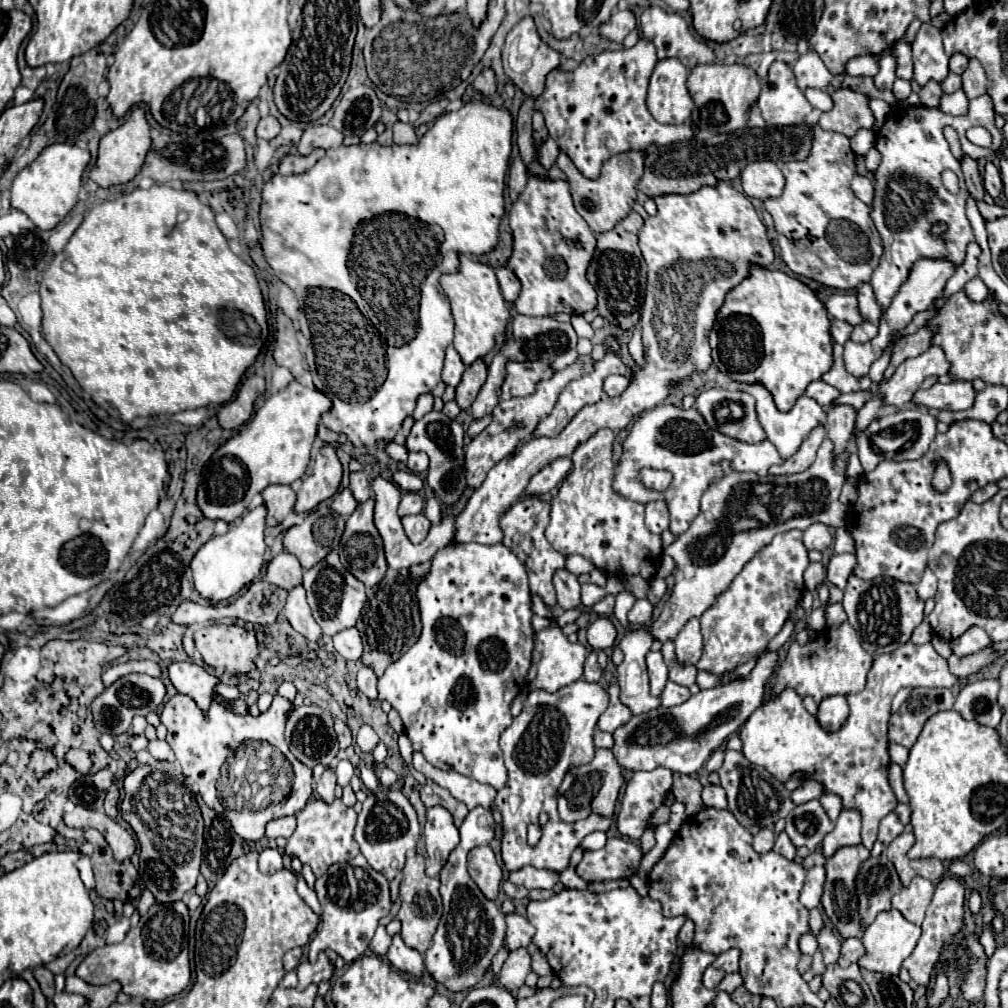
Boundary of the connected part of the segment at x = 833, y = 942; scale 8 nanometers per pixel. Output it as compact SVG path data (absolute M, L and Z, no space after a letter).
M821 929L821 933L817 935L819 941L819 949L823 951L825 957L825 965L833 965L837 963L837 959L841 957L841 941L829 931L829 929Z

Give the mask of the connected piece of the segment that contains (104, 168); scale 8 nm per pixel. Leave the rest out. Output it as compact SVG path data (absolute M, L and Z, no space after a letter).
M135 107L121 127L113 129L107 135L101 137L99 153L97 153L95 165L91 167L89 177L99 187L109 187L109 185L115 185L115 183L131 181L135 177L135 173L141 169L141 165L145 161L145 155L149 151L149 145L151 145L151 135L149 135L149 123L145 119L145 111Z

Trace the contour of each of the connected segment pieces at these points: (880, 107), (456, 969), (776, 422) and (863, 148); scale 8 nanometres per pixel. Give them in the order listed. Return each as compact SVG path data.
M871 99L871 103L869 103L869 107L871 107L871 111L873 111L873 115L875 115L875 119L877 119L877 125L881 125L881 123L885 121L885 117L887 117L887 113L891 111L891 109L889 109L889 105L887 105L885 101L881 101L881 99Z
M475 807L467 813L461 823L461 843L449 855L445 867L439 873L441 879L441 897L443 897L443 917L439 921L437 933L433 937L431 947L425 953L425 967L435 977L435 981L443 983L449 991L461 991L473 987L485 971L491 967L491 959L503 947L505 939L505 917L499 907L485 899L479 887L473 883L467 871L467 853L473 847L487 845L495 835L495 821L489 809Z
M739 383L739 391L745 391L745 393L749 393L749 395L755 397L755 401L757 401L757 419L759 419L761 427L765 429L767 439L777 447L777 451L779 451L779 455L781 455L783 459L787 459L787 457L791 457L791 455L797 453L797 449L801 447L801 443L803 443L803 439L809 435L809 431L813 431L813 429L819 427L819 425L821 425L821 427L827 427L827 413L823 411L823 407L821 407L815 399L811 399L811 397L807 397L807 395L799 397L791 411L781 413L781 411L775 407L775 403L773 403L771 393L769 393L763 385L759 385L759 383L757 383L757 385L755 385L755 383L753 383L753 385Z
M861 129L857 131L855 137L851 137L851 149L857 155L865 155L873 145L875 145L875 131L871 129Z

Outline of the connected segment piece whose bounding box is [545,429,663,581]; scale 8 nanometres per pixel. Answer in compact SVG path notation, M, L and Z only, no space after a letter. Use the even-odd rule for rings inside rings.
M601 429L575 449L571 455L573 469L551 501L551 521L545 535L557 551L563 555L579 553L587 557L593 567L607 577L641 575L649 581L655 577L663 555L661 535L653 535L645 527L645 507L641 503L629 501L613 491L617 467L613 461L613 441L615 433L611 429Z

